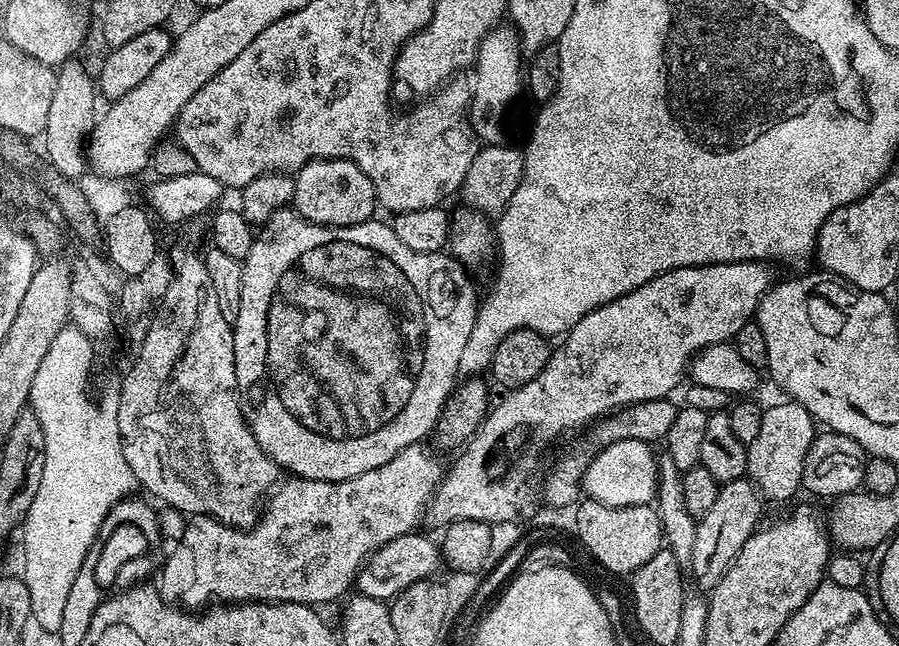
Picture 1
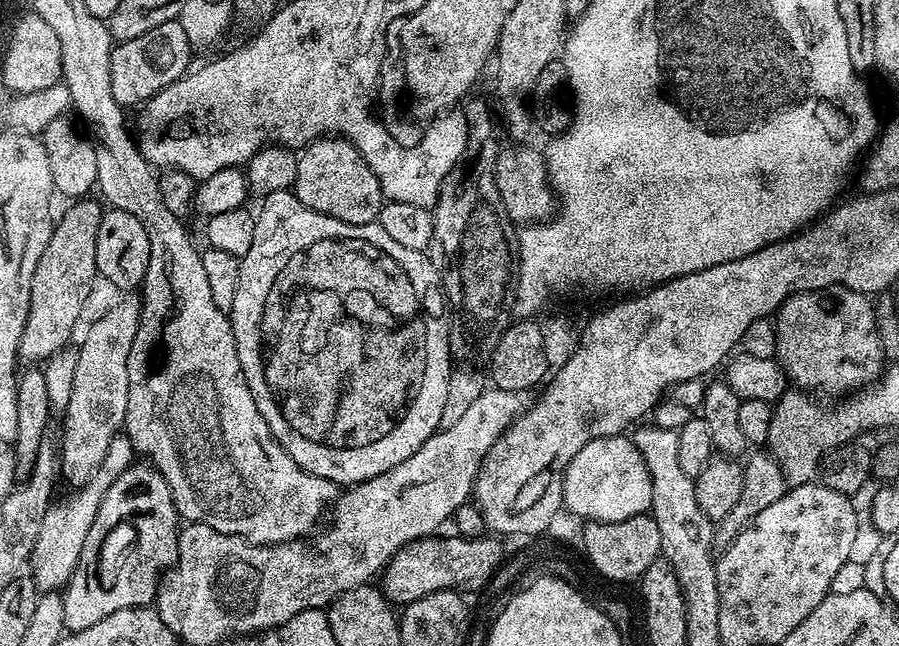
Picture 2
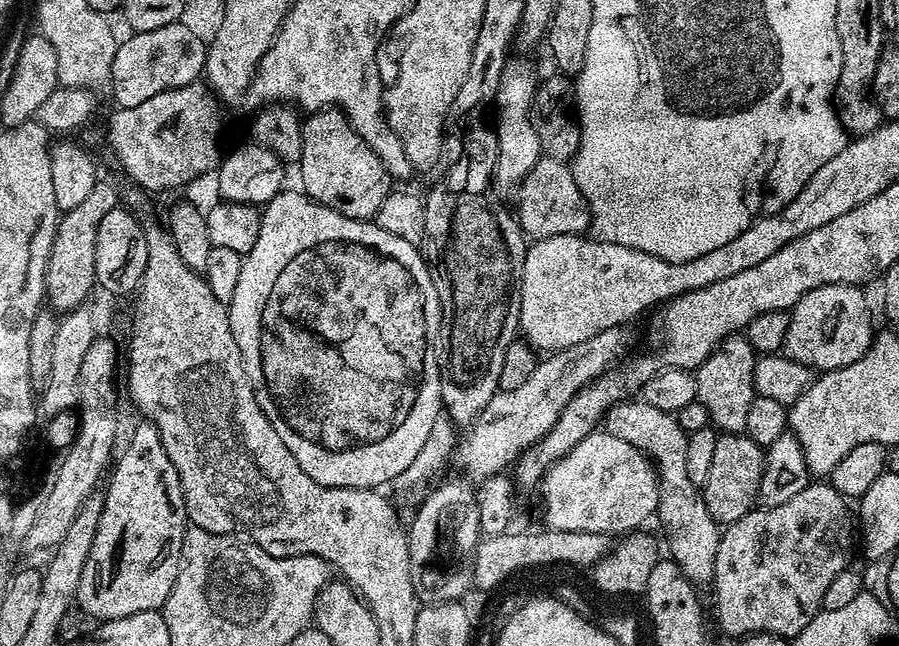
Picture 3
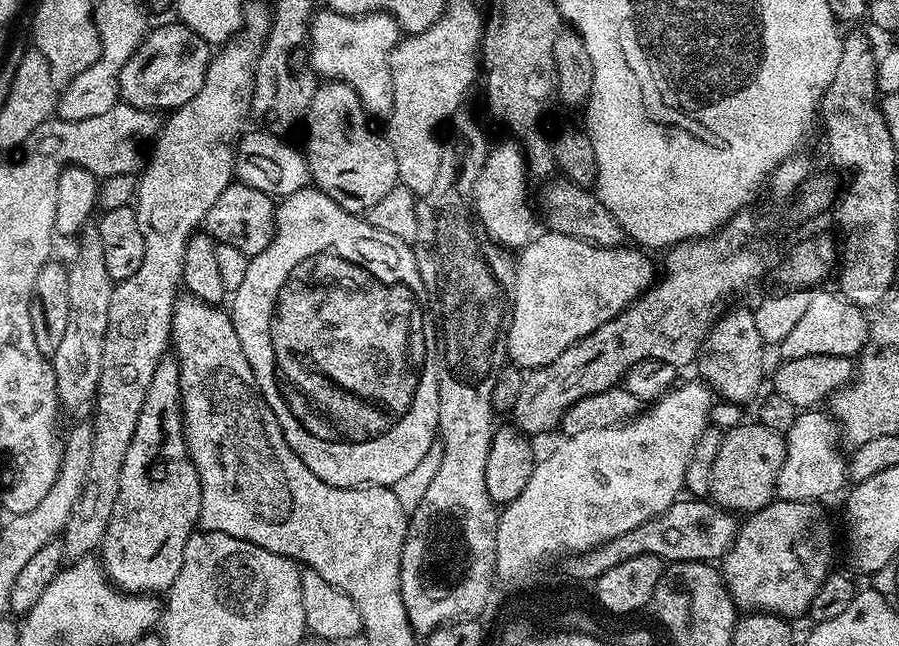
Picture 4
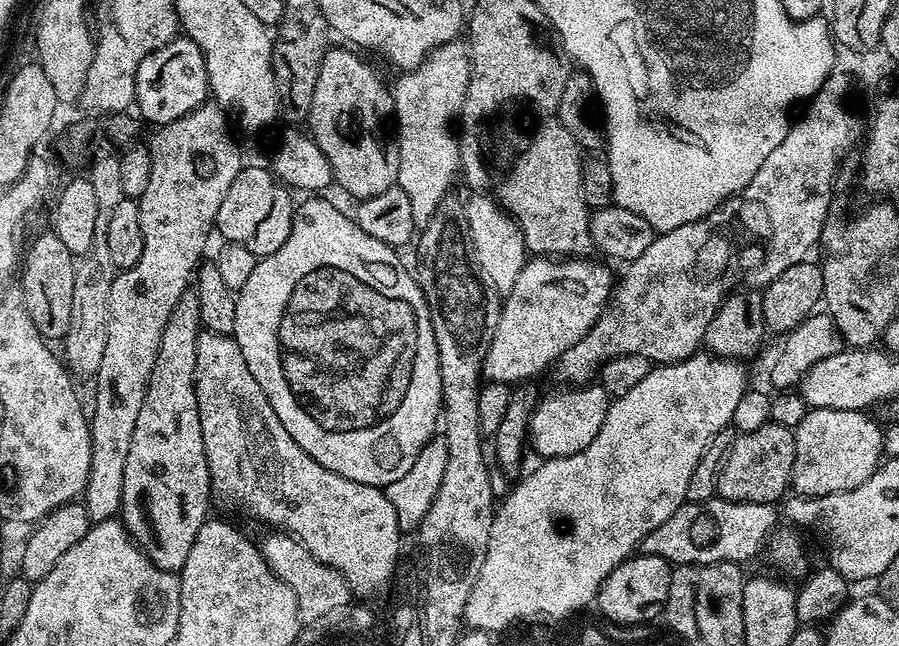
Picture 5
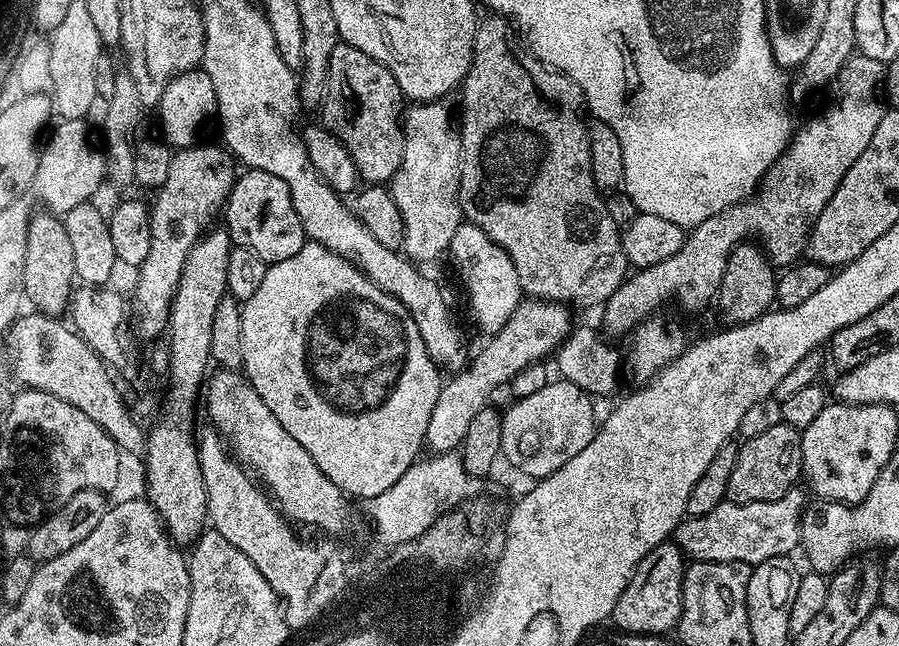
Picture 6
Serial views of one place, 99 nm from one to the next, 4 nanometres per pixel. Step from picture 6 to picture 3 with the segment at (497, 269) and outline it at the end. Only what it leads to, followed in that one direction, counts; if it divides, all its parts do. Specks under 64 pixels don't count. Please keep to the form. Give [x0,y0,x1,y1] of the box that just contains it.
[494,59,542,190]

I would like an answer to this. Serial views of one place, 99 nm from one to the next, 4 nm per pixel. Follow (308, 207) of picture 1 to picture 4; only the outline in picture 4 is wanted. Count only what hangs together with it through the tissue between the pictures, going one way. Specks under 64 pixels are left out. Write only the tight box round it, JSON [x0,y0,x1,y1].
[302,80,398,214]

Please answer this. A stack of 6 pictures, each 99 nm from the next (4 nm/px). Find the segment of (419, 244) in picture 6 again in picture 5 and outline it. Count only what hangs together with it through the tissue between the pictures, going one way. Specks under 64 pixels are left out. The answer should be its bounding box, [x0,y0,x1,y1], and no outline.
[391,38,470,226]

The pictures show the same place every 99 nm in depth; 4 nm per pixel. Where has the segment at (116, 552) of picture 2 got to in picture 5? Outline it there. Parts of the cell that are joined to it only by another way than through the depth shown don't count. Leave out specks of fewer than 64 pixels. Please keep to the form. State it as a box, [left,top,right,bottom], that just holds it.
[119,290,213,573]

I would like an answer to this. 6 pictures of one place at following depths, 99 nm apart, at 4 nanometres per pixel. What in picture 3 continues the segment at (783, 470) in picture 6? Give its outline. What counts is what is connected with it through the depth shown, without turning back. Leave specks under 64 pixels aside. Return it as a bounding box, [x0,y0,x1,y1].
[702,432,765,526]

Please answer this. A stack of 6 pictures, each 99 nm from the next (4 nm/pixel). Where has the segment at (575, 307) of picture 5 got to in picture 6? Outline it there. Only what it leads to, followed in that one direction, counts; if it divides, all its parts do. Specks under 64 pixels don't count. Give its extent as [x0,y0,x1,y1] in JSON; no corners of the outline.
[424,298,574,453]

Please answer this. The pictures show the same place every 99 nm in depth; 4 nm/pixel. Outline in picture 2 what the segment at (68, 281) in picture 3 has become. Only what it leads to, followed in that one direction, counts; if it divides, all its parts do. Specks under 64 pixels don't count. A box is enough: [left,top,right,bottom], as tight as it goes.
[19,198,105,364]

